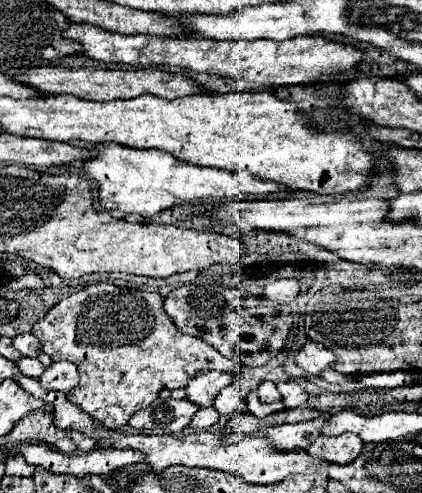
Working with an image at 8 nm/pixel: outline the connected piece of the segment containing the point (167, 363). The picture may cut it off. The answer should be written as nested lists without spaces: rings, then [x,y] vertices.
[[[88,284],[80,292],[60,300],[50,308],[50,312],[34,324],[32,334],[40,340],[44,352],[54,360],[68,360],[80,370],[80,384],[66,394],[80,410],[88,412],[96,422],[110,430],[118,430],[128,424],[130,416],[146,406],[150,406],[164,388],[184,388],[188,378],[194,378],[196,372],[218,370],[228,374],[238,374],[242,364],[236,360],[224,358],[214,346],[202,338],[182,334],[172,318],[162,308],[162,296],[158,292],[146,290],[128,290],[112,284]]]

